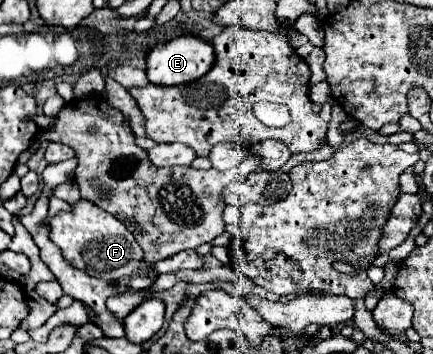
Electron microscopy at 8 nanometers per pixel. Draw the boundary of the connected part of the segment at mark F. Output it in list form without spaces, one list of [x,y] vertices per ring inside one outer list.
[[[83,198],[69,206],[71,206],[69,212],[57,212],[49,220],[49,224],[51,240],[61,248],[63,258],[71,266],[103,280],[119,280],[139,270],[139,266],[143,264],[143,250],[123,222],[119,222],[109,212],[101,210],[99,206]]]

